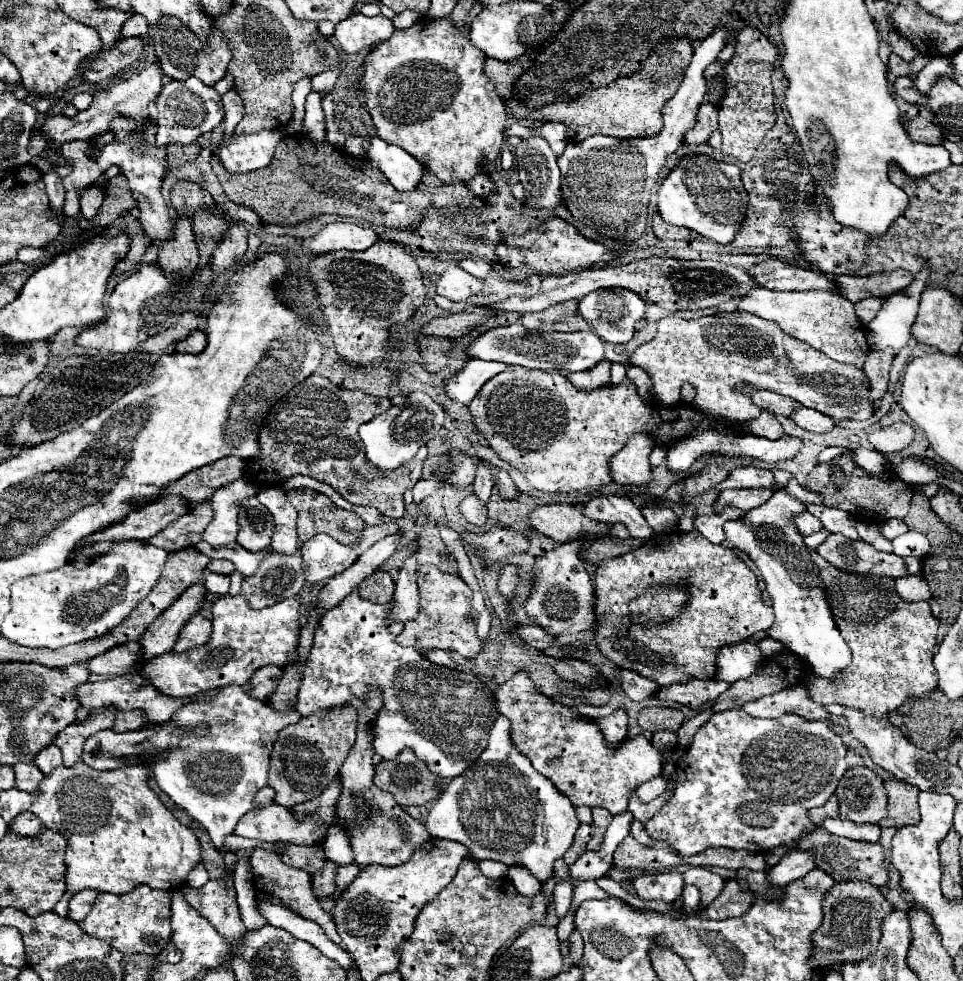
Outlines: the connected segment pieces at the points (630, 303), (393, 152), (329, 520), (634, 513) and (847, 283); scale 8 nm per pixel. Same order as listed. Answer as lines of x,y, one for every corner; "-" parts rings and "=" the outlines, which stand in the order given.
604,288
604,290
594,290
588,296
582,296
578,300
578,314
594,324
594,330
598,336
604,336
606,342
610,344
626,344
632,334
634,334
634,324
642,320
644,316
646,302
632,290
626,288
=
372,134
368,156
370,160
376,160
382,168
384,176
396,186
396,190
412,190
416,182
420,182
420,162
412,158
408,152
404,152
398,146
386,144
380,136
=
310,488
288,490
288,502
298,510
298,538
310,540
314,534
326,532
344,544
358,544
364,522
358,514
332,504
324,494
=
624,494
596,496
582,504
582,514
592,520
600,520
600,522
608,522
608,524
622,522
622,524
626,524
632,538
648,540
650,536
654,536
654,530
648,526
642,512
638,510
638,506
=
906,270
876,272
870,276
834,276
832,280
836,284
836,294
852,304
862,300
864,296
884,298
912,284
912,276

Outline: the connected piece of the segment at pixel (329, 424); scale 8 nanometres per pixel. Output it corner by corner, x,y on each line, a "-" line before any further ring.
318,374
308,376
282,396
266,414
258,430
260,456
246,462
246,474
256,488
276,486
294,475
310,476
330,485
344,500
356,506
374,506
388,518
404,516
402,492
412,488
400,478
398,470
380,470
364,456
358,428
364,422
384,414
390,408
388,398
368,396
360,390
344,390

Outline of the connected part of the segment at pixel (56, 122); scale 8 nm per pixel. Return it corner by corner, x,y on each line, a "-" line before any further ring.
150,64
150,66
146,66
142,72
136,72
132,78
128,78
128,80
124,80
124,82
120,82
120,84
114,84
114,86
108,88
108,90
96,92
90,108
84,110
84,112
78,112
74,118
66,118
66,116
62,116
62,114
50,116
50,118
44,122
44,126
42,126
42,130
46,132
46,136
34,134
34,136
30,138
30,148
28,148
28,152
30,152
32,156
42,156
42,152
48,148
48,140
52,140
54,146
56,146
56,150
58,150
58,160
60,160
60,164
64,164
64,158
60,156
60,146
62,146
64,142
70,142
70,140
86,140
86,138
92,138
92,136
96,136
96,134
102,134
104,130
108,130
110,120
116,118
116,116
130,116
130,118
134,118
136,122
144,120
148,102
152,102
152,100
160,94
160,88
164,86
162,78
164,78
164,72
160,72
160,64

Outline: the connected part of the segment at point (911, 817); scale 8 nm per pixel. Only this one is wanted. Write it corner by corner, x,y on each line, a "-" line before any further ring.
900,780
884,782
884,784
888,792
888,816
878,824
882,828
888,828
888,826
900,828
906,824
918,824
920,822
918,790

